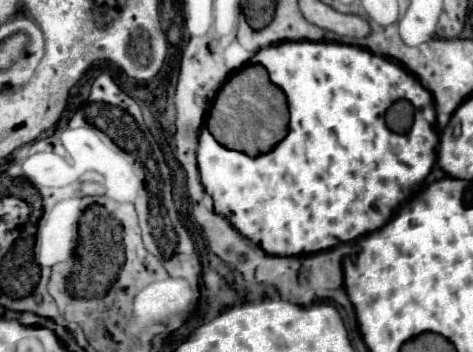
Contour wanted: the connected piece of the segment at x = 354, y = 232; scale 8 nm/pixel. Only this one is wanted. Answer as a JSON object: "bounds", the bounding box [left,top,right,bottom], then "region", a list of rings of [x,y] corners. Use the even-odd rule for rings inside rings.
{"bounds":[197,41,439,257],"region":[[[283,41],[261,49],[251,61],[263,65],[271,81],[287,95],[289,133],[269,153],[249,157],[219,145],[205,127],[201,129],[197,165],[201,183],[215,201],[215,213],[223,215],[253,245],[281,257],[325,251],[385,225],[395,209],[417,189],[413,185],[423,183],[436,163],[439,135],[432,126],[435,109],[431,93],[399,63],[343,43]],[[397,99],[411,101],[425,117],[424,120],[417,113],[411,129],[404,134],[391,133],[385,127],[385,109]]]}

